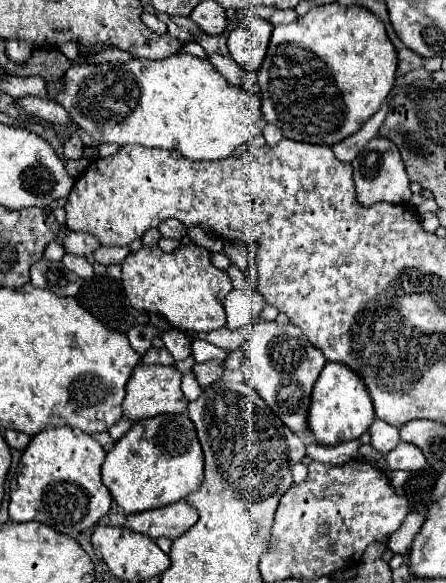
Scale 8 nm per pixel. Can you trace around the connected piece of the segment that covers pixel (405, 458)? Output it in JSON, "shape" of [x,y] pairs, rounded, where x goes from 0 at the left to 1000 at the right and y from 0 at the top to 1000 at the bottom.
{"shape":[[[892,760],[892,767],[883,767],[883,774],[874,774],[865,780],[865,798],[883,808],[883,804],[906,804],[906,808],[942,808],[955,801],[955,784],[946,780],[946,774],[924,763],[924,760]]]}

